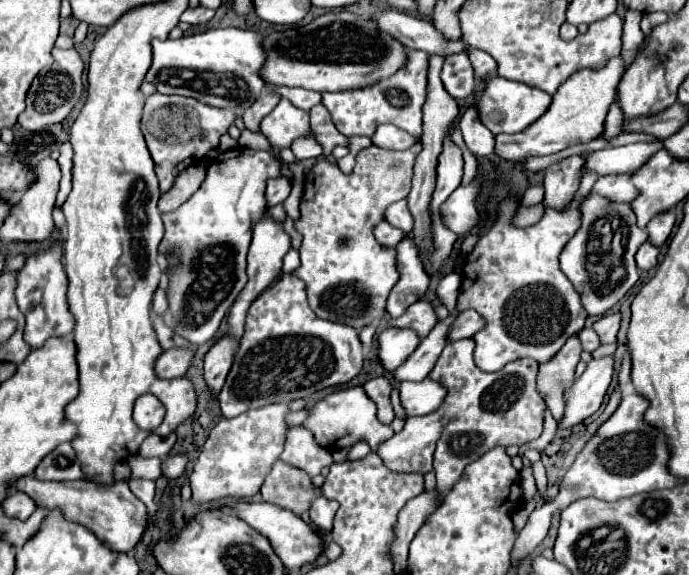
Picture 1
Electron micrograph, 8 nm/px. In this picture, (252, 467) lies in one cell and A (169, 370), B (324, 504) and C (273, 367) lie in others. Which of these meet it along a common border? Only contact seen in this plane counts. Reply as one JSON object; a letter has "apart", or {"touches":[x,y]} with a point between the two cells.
{"A":"apart","B":"apart","C":{"touches":[255,408]}}

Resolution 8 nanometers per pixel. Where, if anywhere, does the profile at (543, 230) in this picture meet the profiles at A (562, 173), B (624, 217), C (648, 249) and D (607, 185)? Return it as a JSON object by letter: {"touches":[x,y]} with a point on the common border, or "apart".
{"A":{"touches":[557,209]},"B":{"touches":[559,261]},"C":"apart","D":"apart"}

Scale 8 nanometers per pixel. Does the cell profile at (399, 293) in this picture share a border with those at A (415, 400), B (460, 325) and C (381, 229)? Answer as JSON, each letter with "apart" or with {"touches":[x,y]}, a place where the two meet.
{"A":"apart","B":"apart","C":{"touches":[400,240]}}

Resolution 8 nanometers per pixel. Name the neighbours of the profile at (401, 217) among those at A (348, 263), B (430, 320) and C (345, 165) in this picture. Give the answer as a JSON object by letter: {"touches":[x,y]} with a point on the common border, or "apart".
{"A":{"touches":[391,204]},"B":"apart","C":"apart"}

